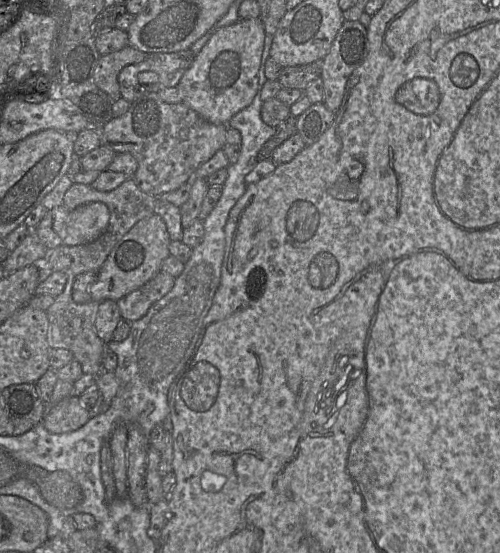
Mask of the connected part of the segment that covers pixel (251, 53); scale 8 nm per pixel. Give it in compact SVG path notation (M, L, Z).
M260 17L239 19L218 29L176 86L182 94L182 102L203 119L227 125L236 113L252 103L257 93L264 39L265 29Z

